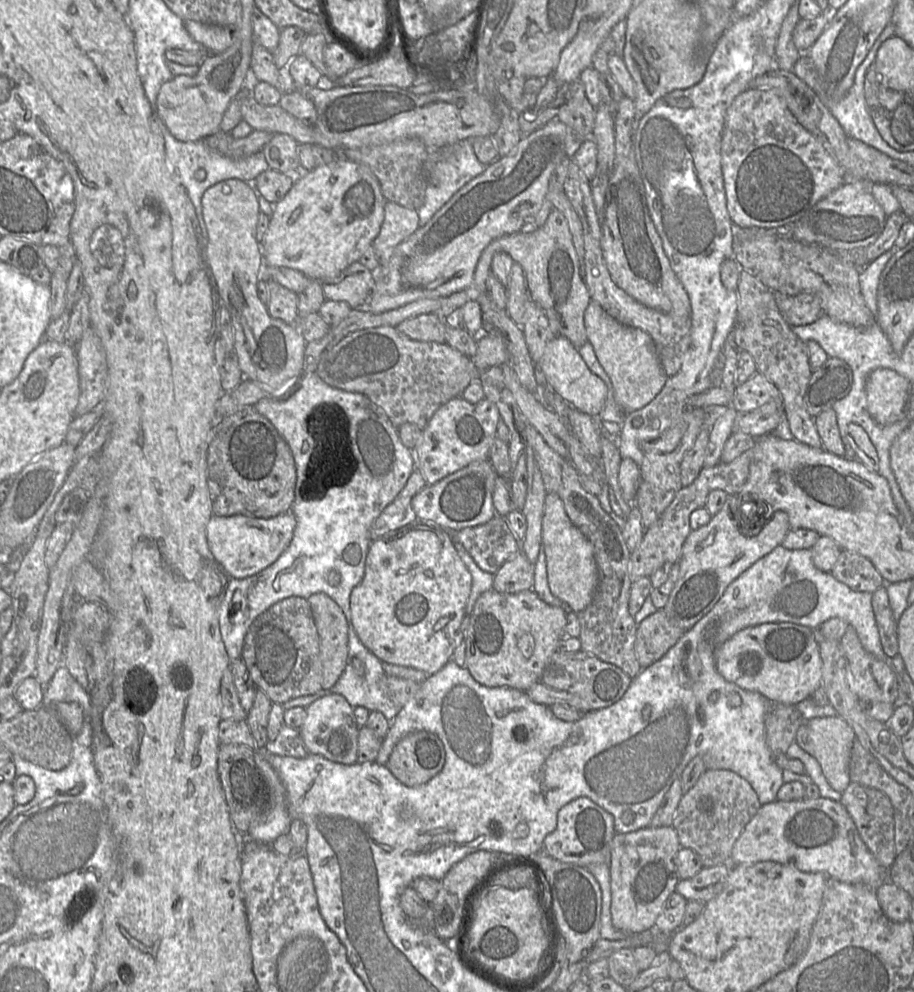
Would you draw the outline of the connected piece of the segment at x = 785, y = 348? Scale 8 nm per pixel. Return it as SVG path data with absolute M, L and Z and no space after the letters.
M741 270L737 286L738 309L734 326L735 347L748 352L754 359L756 371L778 389L789 431L797 442L812 448L823 448L815 426L815 419L806 410L804 395L811 378L807 342L796 336L784 320L777 304L777 294L759 278Z

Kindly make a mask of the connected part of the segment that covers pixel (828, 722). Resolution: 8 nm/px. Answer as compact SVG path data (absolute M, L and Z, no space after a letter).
M840 716L817 717L805 721L797 730L795 742L814 757L822 768L829 785L841 794L849 785L850 754L856 740L853 729Z

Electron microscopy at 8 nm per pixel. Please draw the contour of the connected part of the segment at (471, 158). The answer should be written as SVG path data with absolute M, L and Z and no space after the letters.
M464 139L451 146L445 146L444 159L438 159L432 166L431 183L426 188L423 205L418 209L419 228L425 226L432 217L468 182L484 173L488 166L477 159L473 150L473 139Z

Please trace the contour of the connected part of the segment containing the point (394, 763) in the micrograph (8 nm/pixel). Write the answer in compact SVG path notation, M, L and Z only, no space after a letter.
M419 730L405 735L394 746L386 766L402 784L411 787L427 783L444 763L445 749L440 738Z

